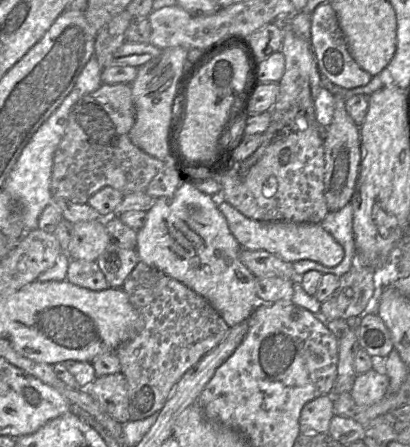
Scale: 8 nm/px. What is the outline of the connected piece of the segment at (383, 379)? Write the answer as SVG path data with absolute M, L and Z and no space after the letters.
M374 369L358 374L350 391L355 403L370 406L379 402L387 393L389 378Z

